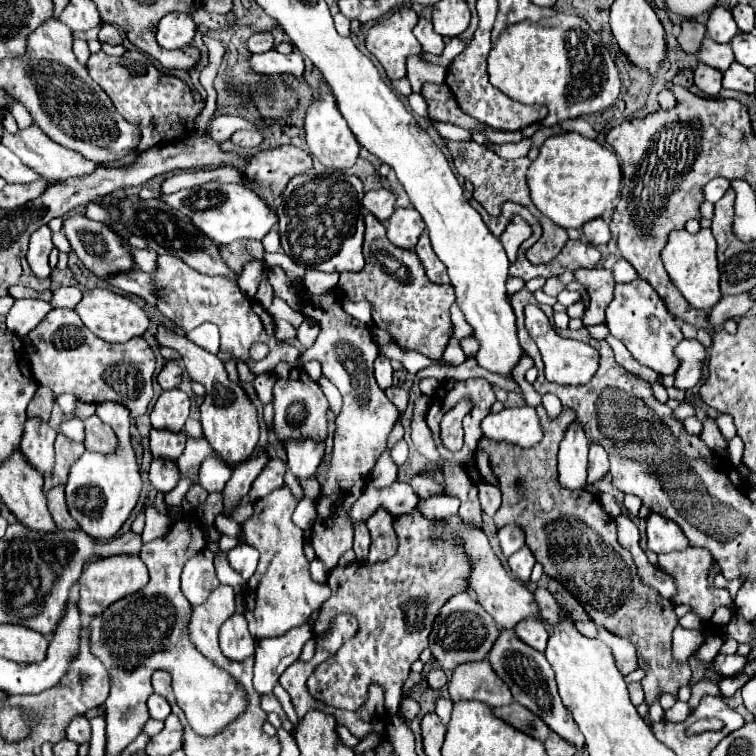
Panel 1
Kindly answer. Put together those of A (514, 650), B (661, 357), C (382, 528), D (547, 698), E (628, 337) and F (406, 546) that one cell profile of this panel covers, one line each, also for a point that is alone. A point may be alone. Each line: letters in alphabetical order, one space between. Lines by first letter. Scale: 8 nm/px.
A D
B E
C
F

